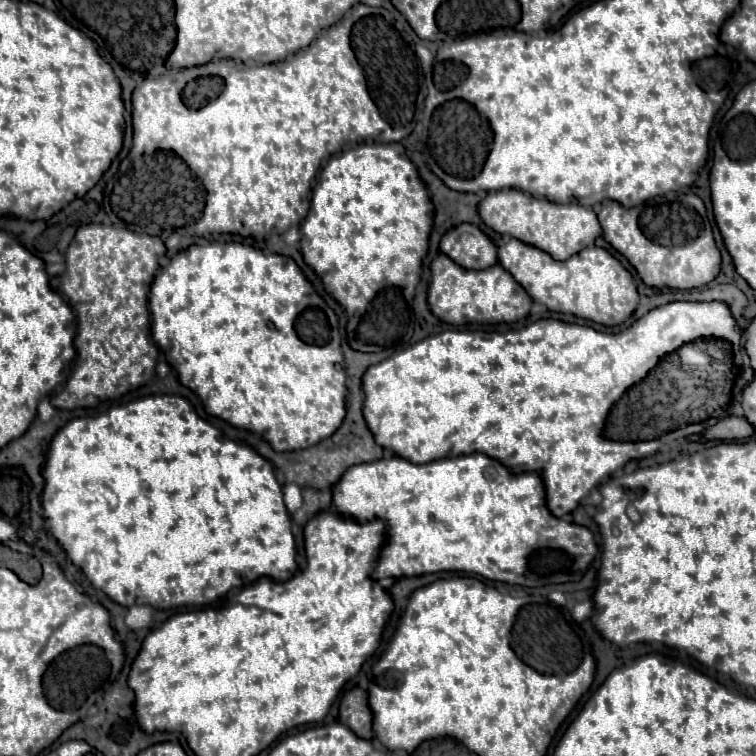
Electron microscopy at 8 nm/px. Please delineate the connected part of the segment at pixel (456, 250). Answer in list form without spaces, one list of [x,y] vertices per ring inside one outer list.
[[[459,224],[449,230],[439,244],[439,250],[463,268],[485,270],[497,264],[495,244],[473,224]]]

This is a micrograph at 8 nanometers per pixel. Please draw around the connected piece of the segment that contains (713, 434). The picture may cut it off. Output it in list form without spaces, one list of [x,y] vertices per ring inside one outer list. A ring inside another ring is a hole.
[[[725,416],[715,426],[709,426],[701,434],[701,442],[711,440],[747,440],[753,436],[753,426],[739,416]]]

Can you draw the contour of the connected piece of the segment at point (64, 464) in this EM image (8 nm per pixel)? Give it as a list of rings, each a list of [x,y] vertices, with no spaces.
[[[149,396],[149,398],[143,398],[143,400],[137,400],[137,402],[129,402],[129,404],[123,404],[123,406],[115,406],[115,408],[109,408],[107,412],[95,416],[95,418],[75,418],[71,420],[67,426],[63,426],[51,440],[51,446],[49,446],[49,454],[47,454],[47,460],[43,470],[41,470],[43,478],[45,478],[45,488],[43,488],[43,494],[41,494],[41,506],[43,506],[43,518],[47,520],[49,524],[49,534],[61,544],[61,548],[67,552],[69,560],[79,566],[83,570],[83,574],[87,576],[87,580],[91,582],[93,588],[97,590],[103,590],[111,600],[115,600],[117,604],[121,606],[153,606],[157,610],[167,610],[167,608],[177,608],[177,606],[191,606],[191,604],[199,604],[199,606],[207,606],[207,604],[213,604],[217,602],[219,598],[223,598],[229,590],[233,588],[245,588],[247,584],[253,584],[257,582],[259,578],[271,578],[275,582],[287,582],[295,572],[297,572],[297,562],[295,562],[295,540],[293,540],[293,534],[291,534],[291,520],[289,520],[289,514],[285,510],[285,504],[283,504],[283,492],[281,492],[281,486],[279,482],[275,480],[275,474],[273,474],[273,466],[269,460],[261,458],[257,452],[253,452],[249,446],[241,446],[237,442],[231,442],[231,440],[223,440],[223,436],[219,434],[219,430],[215,426],[211,426],[209,422],[201,420],[195,412],[193,412],[193,406],[181,398],[181,396]]]

